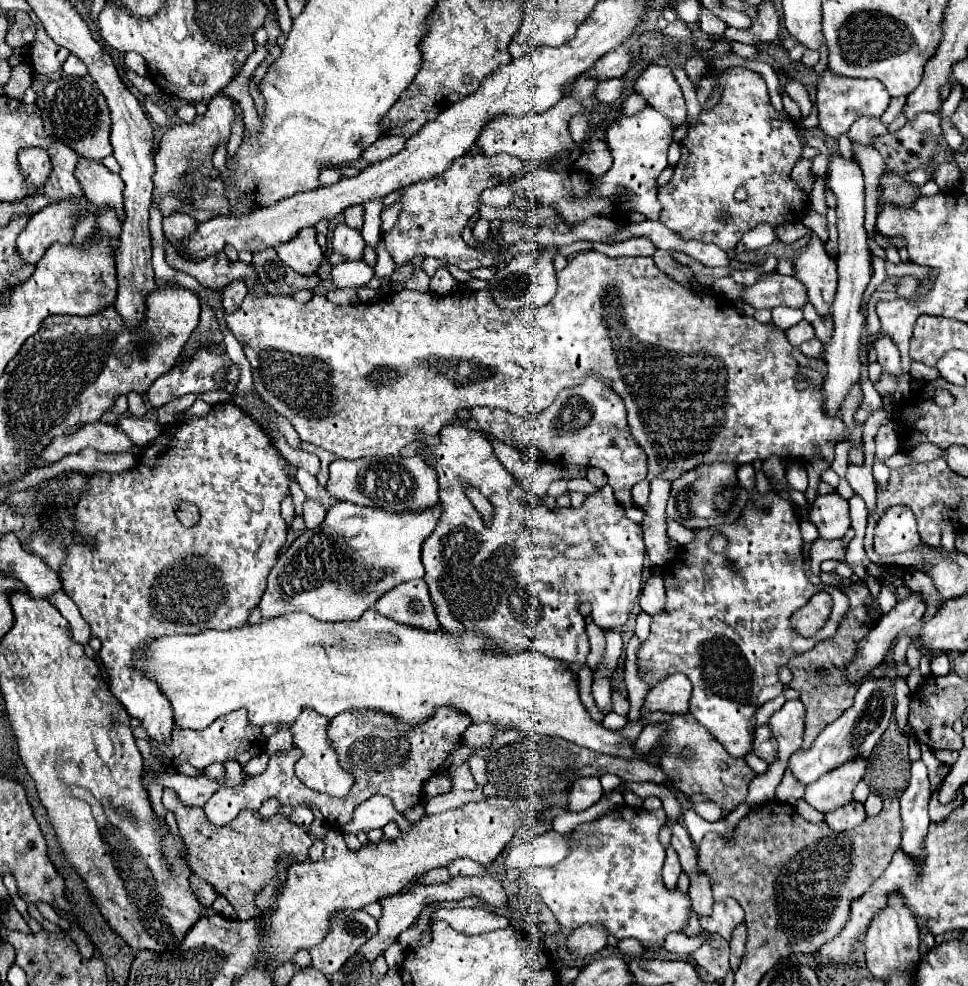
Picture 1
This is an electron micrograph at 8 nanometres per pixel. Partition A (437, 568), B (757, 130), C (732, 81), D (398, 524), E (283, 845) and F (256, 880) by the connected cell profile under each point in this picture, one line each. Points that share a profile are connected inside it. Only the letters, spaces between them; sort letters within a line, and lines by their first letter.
A
B C
D
E F

